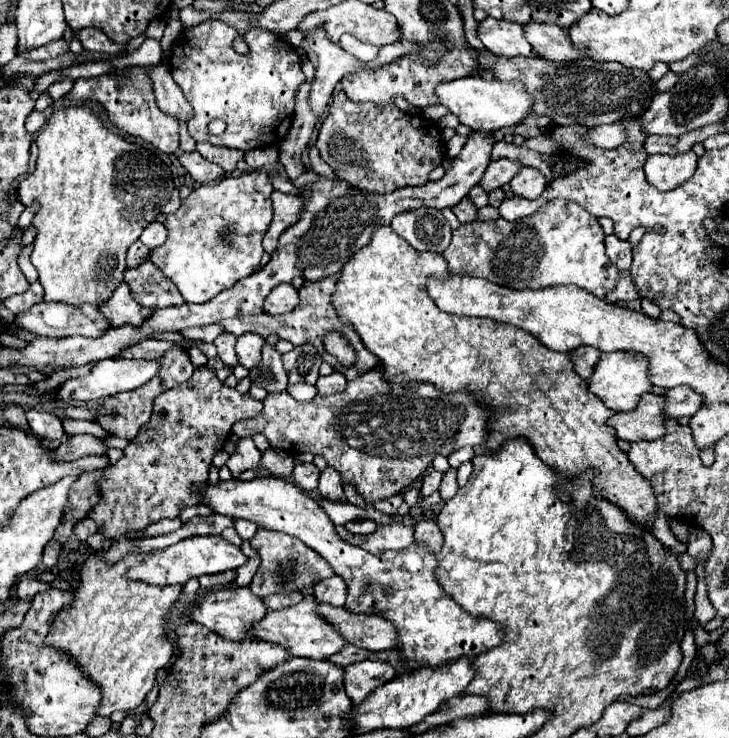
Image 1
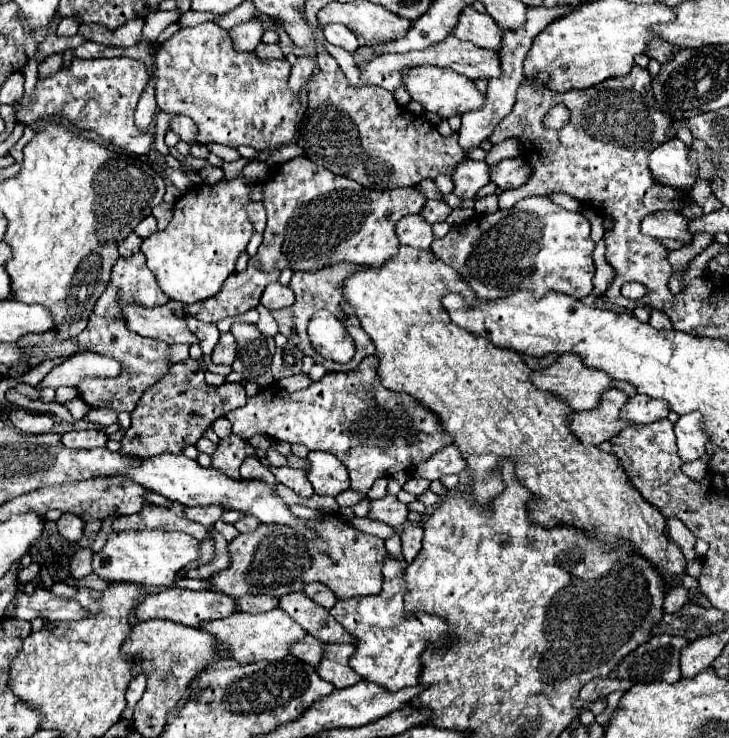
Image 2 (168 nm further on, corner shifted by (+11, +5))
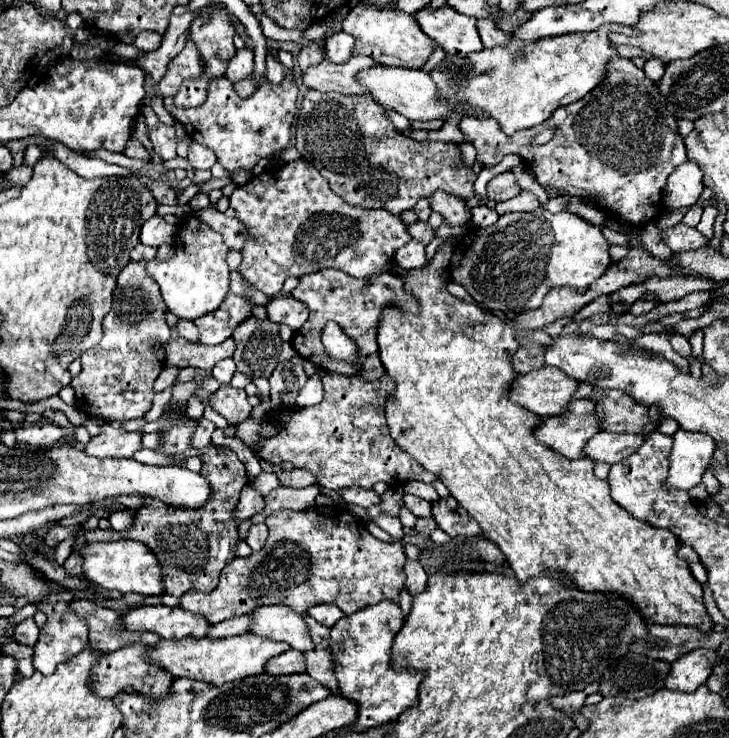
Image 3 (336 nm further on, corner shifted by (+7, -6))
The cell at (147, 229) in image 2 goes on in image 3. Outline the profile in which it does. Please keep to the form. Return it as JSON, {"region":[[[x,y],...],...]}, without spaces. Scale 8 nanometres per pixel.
{"region":[[[154,215],[150,217],[144,225],[142,225],[142,231],[140,231],[140,241],[144,245],[152,245],[152,247],[158,247],[162,243],[172,243],[176,237],[176,227],[166,223],[162,217]]]}

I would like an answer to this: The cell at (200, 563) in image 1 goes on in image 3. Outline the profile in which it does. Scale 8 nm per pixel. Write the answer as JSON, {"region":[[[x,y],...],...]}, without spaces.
{"region":[[[94,541],[78,547],[78,555],[82,557],[82,569],[86,579],[104,587],[116,589],[120,593],[142,593],[142,595],[162,595],[162,571],[156,563],[156,557],[138,541]]]}

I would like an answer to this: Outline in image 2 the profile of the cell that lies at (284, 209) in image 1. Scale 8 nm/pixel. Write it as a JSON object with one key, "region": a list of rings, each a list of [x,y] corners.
{"region":[[[252,202],[252,204],[248,204],[248,216],[250,216],[256,232],[262,234],[264,228],[266,228],[266,210],[264,210],[264,204],[262,204],[262,202]]]}

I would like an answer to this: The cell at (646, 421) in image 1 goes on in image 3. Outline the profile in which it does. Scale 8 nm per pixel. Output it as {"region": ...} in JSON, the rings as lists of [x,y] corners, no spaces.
{"region":[[[574,399],[574,403],[568,403],[564,415],[542,417],[534,427],[534,437],[568,459],[580,459],[584,457],[582,447],[598,431],[594,403],[590,403],[590,399]]]}

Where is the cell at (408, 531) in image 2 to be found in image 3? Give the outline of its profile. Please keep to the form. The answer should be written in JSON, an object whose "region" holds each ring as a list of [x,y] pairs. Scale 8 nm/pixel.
{"region":[[[408,559],[404,569],[406,569],[406,575],[408,575],[408,579],[406,579],[406,583],[404,583],[404,587],[408,589],[408,593],[410,593],[410,595],[422,593],[422,591],[426,589],[426,581],[428,581],[422,563]]]}

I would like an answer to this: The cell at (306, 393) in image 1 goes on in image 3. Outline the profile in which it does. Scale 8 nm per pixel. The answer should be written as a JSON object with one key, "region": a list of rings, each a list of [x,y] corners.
{"region":[[[314,373],[312,377],[308,377],[296,403],[298,403],[298,407],[310,407],[310,405],[318,405],[322,401],[322,397],[324,397],[322,381],[320,381],[320,375]]]}

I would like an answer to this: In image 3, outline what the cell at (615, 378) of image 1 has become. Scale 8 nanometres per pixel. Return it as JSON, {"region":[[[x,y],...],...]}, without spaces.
{"region":[[[544,365],[538,371],[518,375],[508,389],[508,399],[538,417],[560,415],[572,401],[578,381],[556,367]]]}

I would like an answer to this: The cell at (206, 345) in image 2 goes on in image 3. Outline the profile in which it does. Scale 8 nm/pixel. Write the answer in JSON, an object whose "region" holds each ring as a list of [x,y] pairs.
{"region":[[[180,319],[176,323],[176,329],[178,329],[178,335],[188,339],[188,341],[196,341],[198,337],[198,331],[196,331],[196,325],[192,321],[186,321],[186,319]]]}

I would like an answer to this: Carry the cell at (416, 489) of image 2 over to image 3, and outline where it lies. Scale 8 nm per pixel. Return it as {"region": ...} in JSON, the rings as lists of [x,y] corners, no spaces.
{"region":[[[406,493],[404,495],[404,507],[408,511],[412,511],[416,517],[430,517],[430,501],[424,501],[416,495],[410,495]]]}

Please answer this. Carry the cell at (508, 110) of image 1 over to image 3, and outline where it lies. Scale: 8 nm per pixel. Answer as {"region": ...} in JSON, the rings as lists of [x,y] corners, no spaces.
{"region":[[[376,65],[376,67],[368,67],[362,69],[356,75],[358,83],[362,87],[368,89],[368,95],[372,95],[372,99],[376,103],[380,103],[386,109],[392,109],[404,117],[412,119],[442,119],[444,111],[448,111],[448,101],[446,99],[438,99],[436,95],[436,85],[432,83],[430,75],[422,69],[404,69],[404,67],[394,67],[394,65]]]}

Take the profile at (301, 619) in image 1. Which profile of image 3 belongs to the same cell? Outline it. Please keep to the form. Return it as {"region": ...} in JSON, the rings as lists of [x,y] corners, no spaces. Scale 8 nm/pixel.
{"region":[[[244,633],[238,637],[228,637],[228,639],[182,639],[182,641],[172,641],[172,639],[160,639],[152,651],[148,651],[146,659],[150,663],[156,663],[158,667],[164,667],[164,671],[172,673],[174,677],[188,677],[188,679],[198,679],[206,681],[210,685],[224,685],[230,681],[238,681],[250,675],[260,675],[264,673],[264,663],[270,657],[276,657],[290,647],[286,643],[276,643],[270,639],[258,639],[256,635]]]}

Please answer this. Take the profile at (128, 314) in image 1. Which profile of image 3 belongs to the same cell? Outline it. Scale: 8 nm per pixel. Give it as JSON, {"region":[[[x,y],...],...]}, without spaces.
{"region":[[[174,339],[164,345],[166,351],[166,363],[172,367],[196,367],[196,369],[206,369],[212,371],[212,367],[222,361],[232,357],[234,353],[234,343],[232,339],[226,339],[220,345],[202,345],[198,341],[186,341],[186,339]]]}

